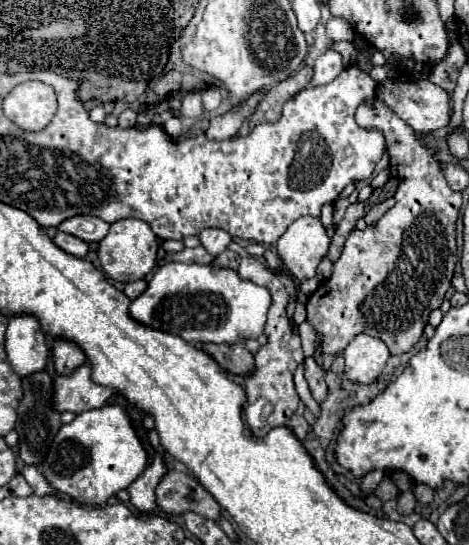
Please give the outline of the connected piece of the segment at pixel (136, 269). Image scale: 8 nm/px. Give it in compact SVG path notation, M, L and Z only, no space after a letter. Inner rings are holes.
M124 218L114 224L110 224L110 232L100 240L98 246L98 258L102 264L102 270L116 282L134 282L146 278L146 274L156 264L156 252L158 252L160 240L154 236L150 226L144 220L138 218Z

